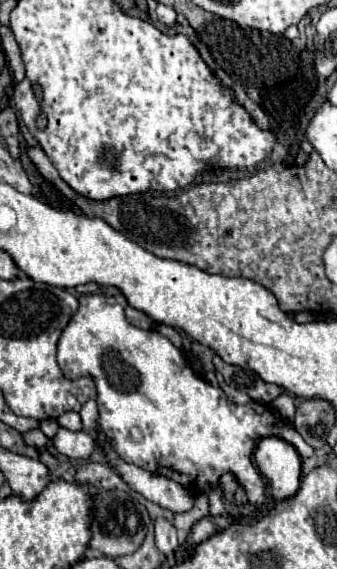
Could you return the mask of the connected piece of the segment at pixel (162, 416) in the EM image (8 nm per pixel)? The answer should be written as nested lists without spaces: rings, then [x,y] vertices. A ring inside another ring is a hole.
[[[88,294],[80,296],[80,308],[68,322],[66,330],[58,340],[58,366],[66,378],[90,376],[98,388],[98,432],[104,432],[108,446],[130,464],[136,464],[148,472],[162,474],[178,484],[182,484],[192,496],[202,492],[206,482],[216,484],[224,472],[232,472],[238,482],[246,488],[248,500],[252,504],[264,502],[264,478],[254,464],[256,442],[266,436],[276,436],[290,442],[302,458],[314,454],[304,438],[288,424],[272,414],[272,410],[260,402],[250,402],[238,406],[230,402],[220,388],[210,386],[206,380],[198,378],[186,364],[182,350],[178,350],[166,336],[156,330],[142,330],[126,322],[124,318],[126,298],[122,294],[104,296]]]

